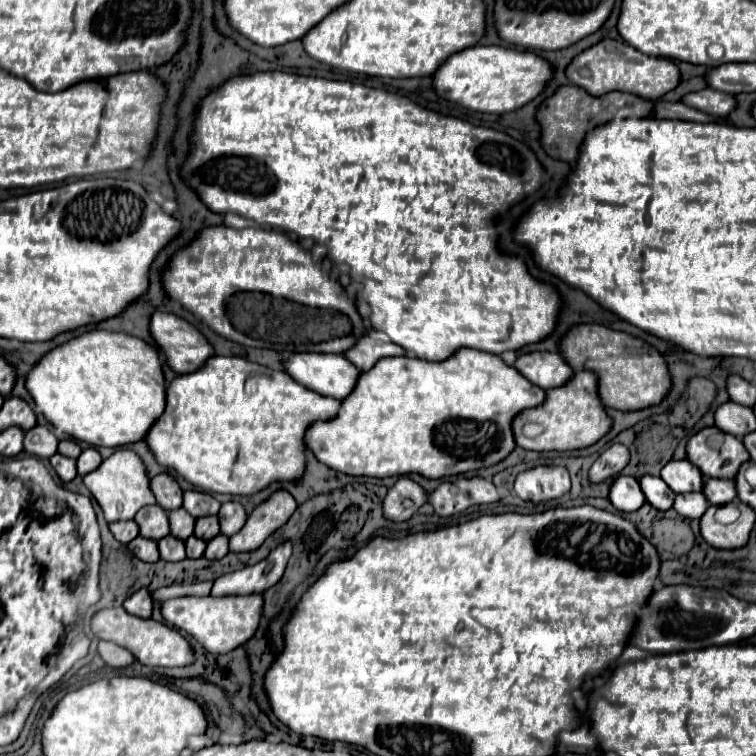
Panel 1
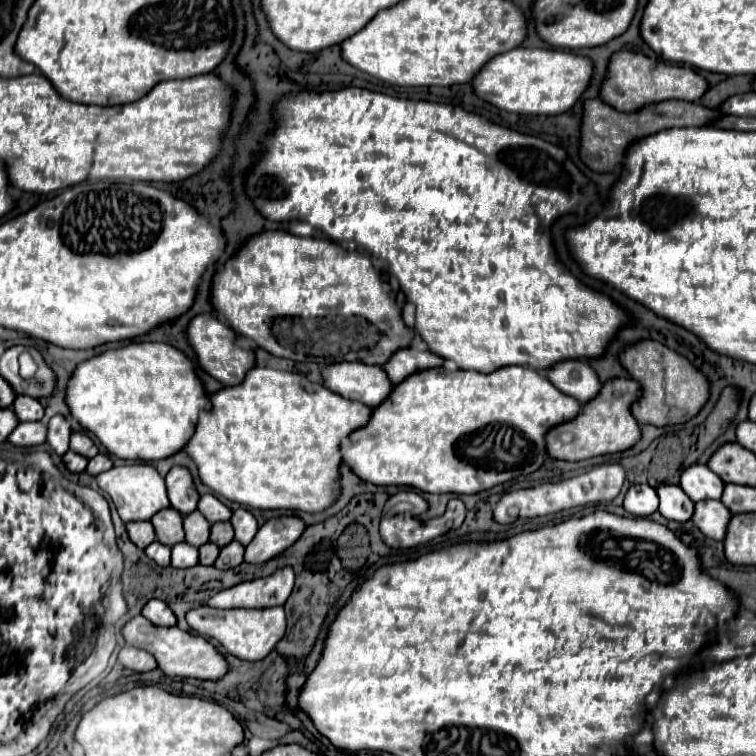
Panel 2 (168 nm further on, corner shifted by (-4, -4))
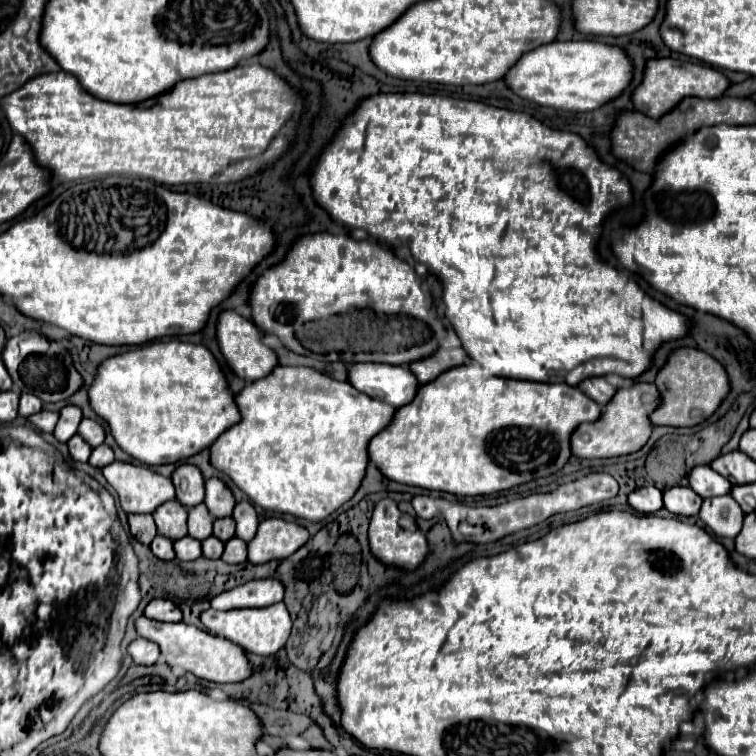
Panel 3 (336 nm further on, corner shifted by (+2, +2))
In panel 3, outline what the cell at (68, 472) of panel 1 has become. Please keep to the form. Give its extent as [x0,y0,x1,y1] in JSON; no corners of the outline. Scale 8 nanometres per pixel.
[66,435,92,463]

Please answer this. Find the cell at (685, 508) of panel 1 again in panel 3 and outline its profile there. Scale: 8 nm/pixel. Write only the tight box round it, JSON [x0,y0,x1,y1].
[700,495,742,537]

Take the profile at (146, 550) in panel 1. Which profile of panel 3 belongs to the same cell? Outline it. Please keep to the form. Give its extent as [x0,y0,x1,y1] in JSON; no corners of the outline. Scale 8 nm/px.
[150,535,174,559]

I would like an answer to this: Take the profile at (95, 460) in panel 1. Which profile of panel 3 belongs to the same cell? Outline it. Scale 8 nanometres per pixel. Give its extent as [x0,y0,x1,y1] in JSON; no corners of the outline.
[88,445,114,467]

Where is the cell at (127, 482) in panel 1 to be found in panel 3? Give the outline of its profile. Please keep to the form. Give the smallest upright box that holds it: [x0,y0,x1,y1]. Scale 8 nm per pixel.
[102,461,174,513]

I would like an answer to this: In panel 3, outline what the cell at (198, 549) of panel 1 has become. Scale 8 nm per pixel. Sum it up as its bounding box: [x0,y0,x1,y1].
[202,537,224,559]

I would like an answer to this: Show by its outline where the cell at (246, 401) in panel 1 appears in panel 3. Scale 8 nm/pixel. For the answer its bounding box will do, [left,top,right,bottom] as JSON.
[208,365,394,521]

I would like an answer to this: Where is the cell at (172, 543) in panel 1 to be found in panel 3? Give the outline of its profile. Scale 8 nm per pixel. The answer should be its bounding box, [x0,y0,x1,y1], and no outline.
[174,537,202,561]

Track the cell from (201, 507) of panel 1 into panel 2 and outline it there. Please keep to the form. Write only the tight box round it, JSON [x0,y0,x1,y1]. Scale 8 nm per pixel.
[198,493,232,523]

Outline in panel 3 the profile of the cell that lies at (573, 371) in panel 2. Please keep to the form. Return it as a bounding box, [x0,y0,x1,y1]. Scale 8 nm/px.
[578,377,616,405]

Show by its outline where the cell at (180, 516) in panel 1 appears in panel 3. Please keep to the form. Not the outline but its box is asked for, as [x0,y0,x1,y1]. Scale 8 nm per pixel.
[188,503,214,541]

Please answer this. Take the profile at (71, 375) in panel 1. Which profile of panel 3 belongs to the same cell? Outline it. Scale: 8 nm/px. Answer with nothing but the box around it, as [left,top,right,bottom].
[88,341,238,465]

